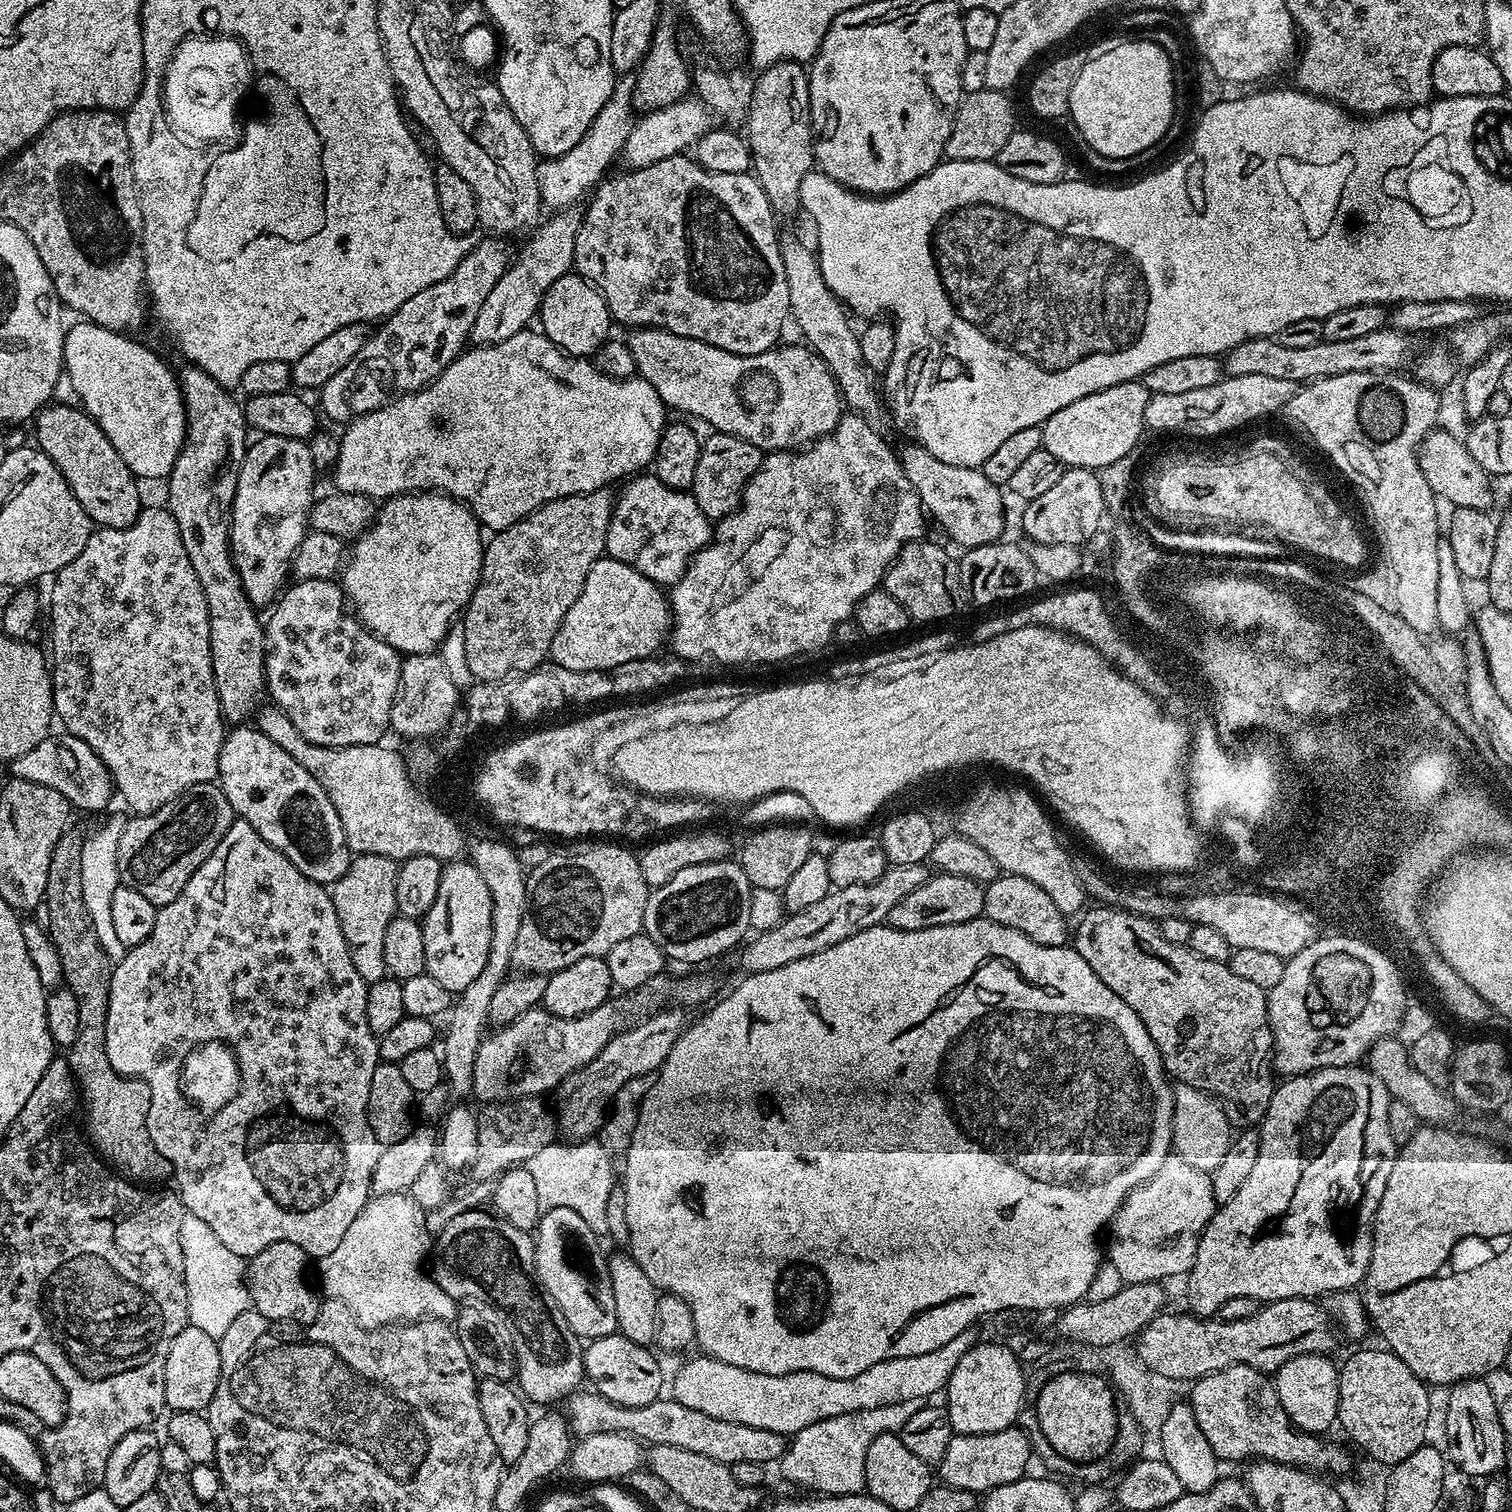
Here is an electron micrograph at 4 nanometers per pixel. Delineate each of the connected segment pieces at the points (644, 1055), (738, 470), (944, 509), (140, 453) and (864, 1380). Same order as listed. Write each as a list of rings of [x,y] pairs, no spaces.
[[[680,1006],[671,1007],[665,1012],[657,1011],[641,1019],[635,1026],[629,1026],[624,1031],[616,1033],[611,1042],[588,1065],[570,1073],[561,1081],[560,1087],[554,1092],[554,1115],[559,1135],[565,1141],[593,1139],[603,1126],[612,1101],[626,1086],[628,1080],[655,1073],[664,1065],[664,1059],[668,1057],[674,1042],[683,1034],[686,1027],[685,1009]]]
[[[713,431],[711,435],[703,437],[698,470],[694,470],[694,482],[690,491],[702,514],[706,514],[713,522],[719,522],[740,507],[740,497],[744,494],[744,488],[751,477],[761,470],[766,456],[758,446],[740,437],[731,436],[730,433]]]
[[[909,442],[899,452],[900,469],[904,479],[915,492],[917,501],[961,544],[961,549],[977,548],[983,544],[995,544],[1004,532],[1004,496],[1001,485],[990,482],[980,468],[950,466],[934,458],[915,442]]]
[[[91,322],[79,323],[80,324],[74,325],[73,328],[71,325],[64,333],[64,372],[70,378],[72,390],[75,399],[78,401],[79,407],[87,412],[88,415],[99,424],[100,428],[106,434],[106,438],[110,438],[114,450],[118,450],[122,462],[126,462],[126,466],[132,471],[133,476],[139,478],[141,481],[156,480],[159,476],[160,479],[166,478],[172,473],[172,467],[178,458],[178,454],[184,449],[186,437],[188,435],[188,410],[184,406],[184,393],[177,373],[175,371],[172,373],[171,370],[168,369],[167,362],[164,361],[158,353],[151,352],[146,345],[139,344],[138,341],[132,340],[136,338],[133,338],[131,335],[115,332],[114,330],[103,328]]]
[[[968,1329],[966,1336],[958,1334],[957,1338],[938,1350],[910,1358],[887,1359],[870,1366],[870,1370],[862,1370],[862,1374],[854,1378],[826,1378],[813,1372],[791,1372],[781,1376],[758,1374],[700,1354],[673,1380],[671,1377],[670,1396],[682,1402],[682,1406],[690,1406],[690,1410],[702,1410],[702,1414],[710,1414],[710,1418],[774,1430],[788,1438],[822,1419],[873,1410],[912,1398],[934,1397],[936,1392],[941,1393],[947,1387],[954,1367],[966,1350],[973,1347],[977,1338],[970,1336]]]

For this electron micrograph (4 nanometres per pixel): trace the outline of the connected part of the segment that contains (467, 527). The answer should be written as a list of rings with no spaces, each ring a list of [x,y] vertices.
[[[406,492],[383,501],[374,522],[351,545],[342,564],[342,587],[356,619],[373,636],[385,640],[401,654],[417,656],[436,652],[480,584],[486,547],[483,534],[482,525],[471,508],[447,492]]]

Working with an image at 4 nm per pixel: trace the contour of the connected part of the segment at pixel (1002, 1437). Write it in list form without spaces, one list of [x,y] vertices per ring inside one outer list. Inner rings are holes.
[[[1013,1426],[994,1433],[970,1434],[958,1436],[953,1434],[950,1446],[938,1465],[938,1476],[945,1485],[958,1490],[986,1494],[992,1488],[1006,1486],[1006,1482],[1021,1480],[1029,1471],[1028,1460],[1033,1459],[1032,1447],[1023,1428]]]

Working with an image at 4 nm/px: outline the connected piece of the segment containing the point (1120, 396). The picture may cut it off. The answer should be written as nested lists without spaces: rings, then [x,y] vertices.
[[[1127,380],[1118,386],[1110,386],[1106,390],[1098,390],[1094,394],[1086,394],[1086,398],[1078,398],[1078,402],[1070,402],[1070,406],[1062,406],[1042,424],[1042,447],[1058,462],[1068,468],[1112,468],[1119,465],[1136,448],[1140,435],[1146,432],[1144,415],[1150,393],[1144,389],[1140,380]]]

